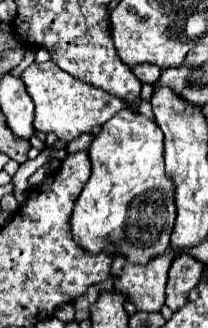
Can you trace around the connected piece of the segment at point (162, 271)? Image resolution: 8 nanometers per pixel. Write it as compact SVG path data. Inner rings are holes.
M167 250L161 256L155 256L149 264L129 264L129 272L123 272L127 260L123 254L117 254L113 260L113 282L115 288L129 296L129 302L143 312L159 312L165 304L165 284L167 270L175 254Z

